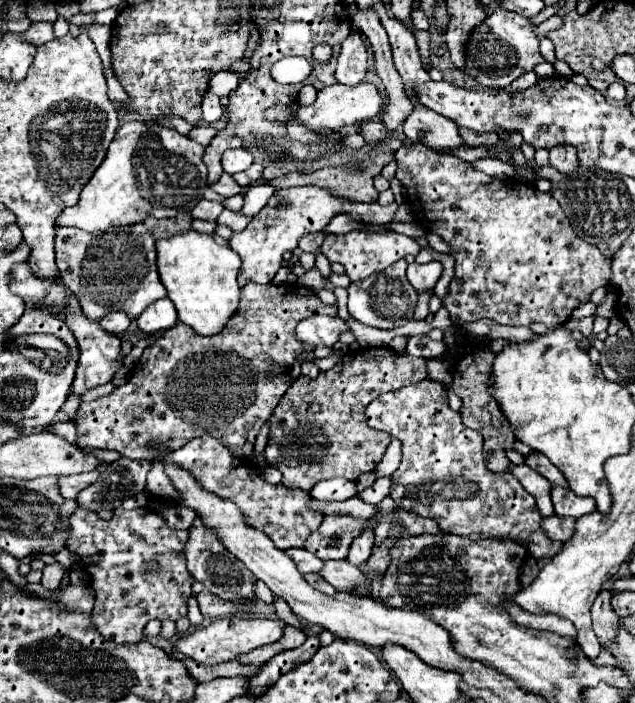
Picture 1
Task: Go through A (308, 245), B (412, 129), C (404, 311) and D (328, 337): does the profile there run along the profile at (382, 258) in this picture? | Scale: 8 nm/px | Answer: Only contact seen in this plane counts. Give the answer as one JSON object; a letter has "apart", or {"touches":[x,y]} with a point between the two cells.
{"A":{"touches":[323,241]},"B":"apart","C":{"touches":[378,271]},"D":"apart"}

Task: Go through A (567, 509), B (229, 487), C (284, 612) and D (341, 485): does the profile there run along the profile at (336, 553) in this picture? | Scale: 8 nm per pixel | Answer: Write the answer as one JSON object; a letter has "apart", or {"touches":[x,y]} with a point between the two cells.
{"A":"apart","B":{"touches":[313,531]},"C":"apart","D":"apart"}

